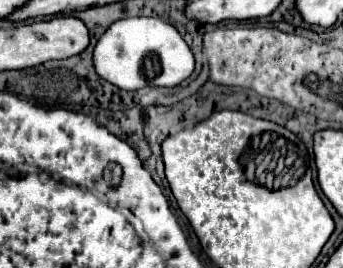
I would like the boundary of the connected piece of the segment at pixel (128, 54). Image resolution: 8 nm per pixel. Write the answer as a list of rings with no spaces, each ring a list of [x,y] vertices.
[[[125,18],[113,22],[97,40],[93,50],[95,72],[119,90],[139,90],[145,86],[175,88],[185,82],[195,68],[193,54],[179,32],[159,18]]]

